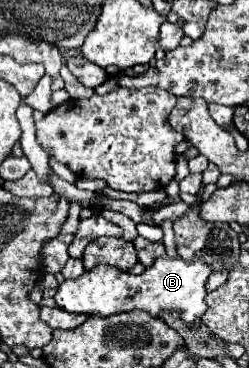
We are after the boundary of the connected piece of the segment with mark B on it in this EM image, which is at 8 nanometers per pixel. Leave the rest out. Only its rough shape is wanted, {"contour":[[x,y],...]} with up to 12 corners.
{"contour":[[159,256],[143,274],[95,266],[59,284],[75,314],[207,310],[211,266]]}

